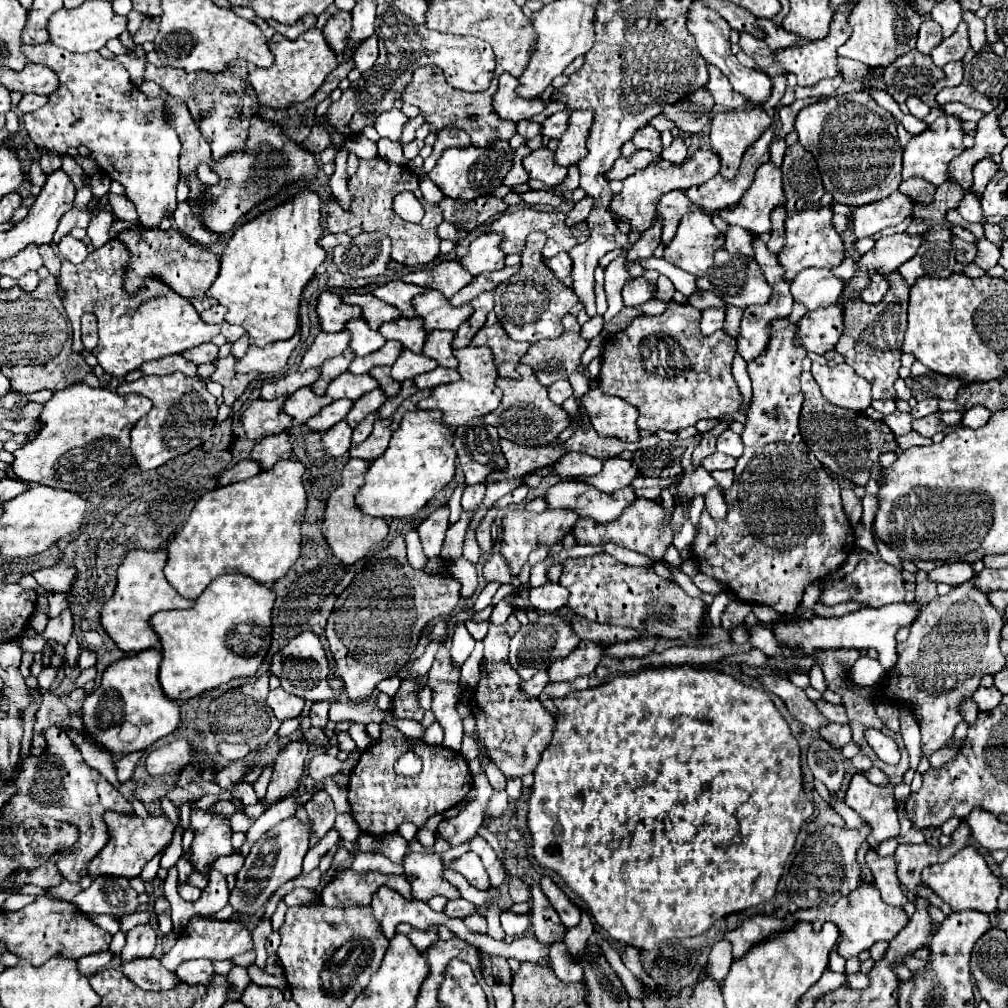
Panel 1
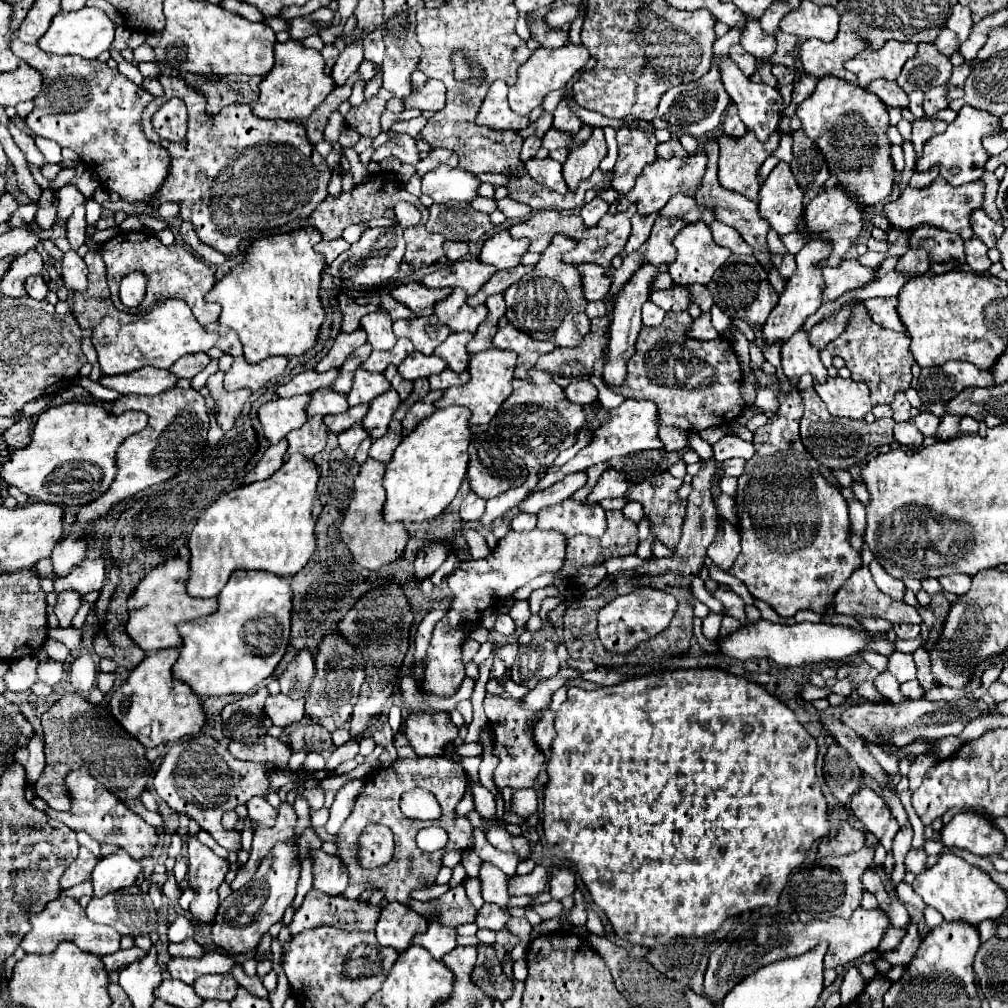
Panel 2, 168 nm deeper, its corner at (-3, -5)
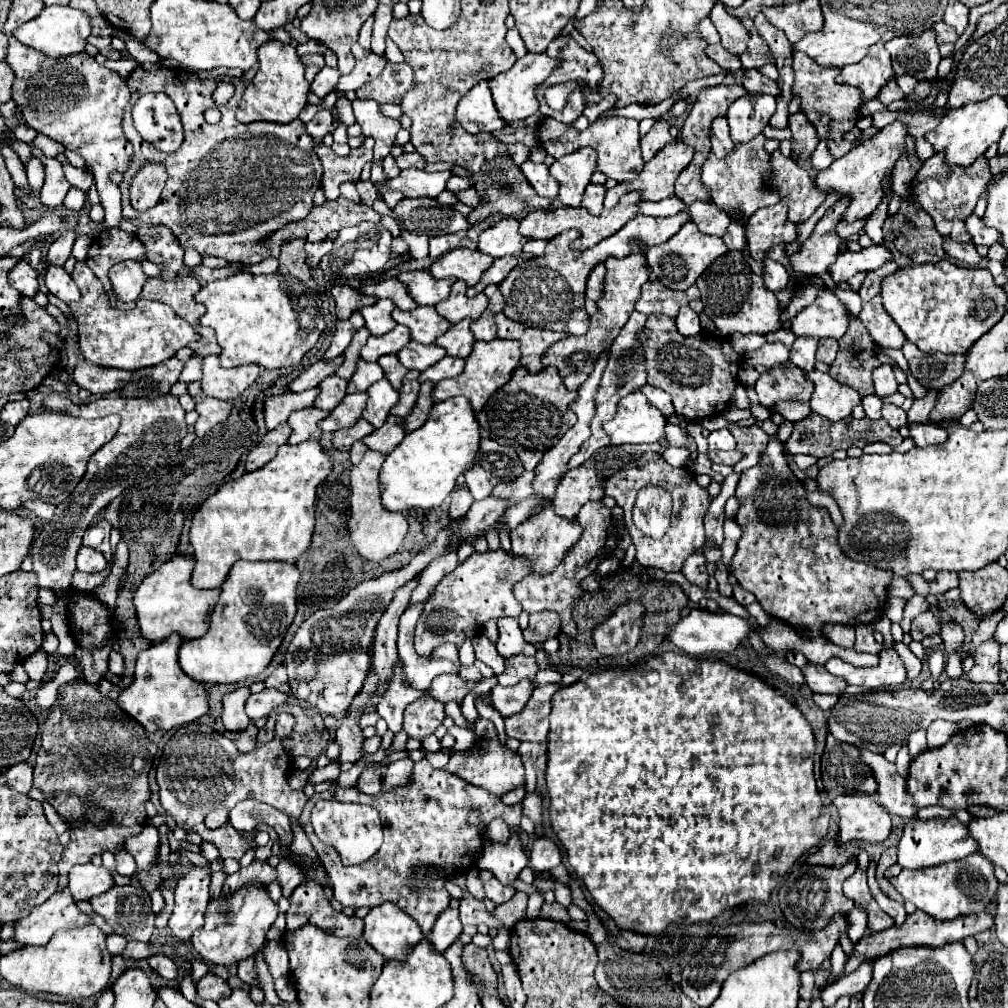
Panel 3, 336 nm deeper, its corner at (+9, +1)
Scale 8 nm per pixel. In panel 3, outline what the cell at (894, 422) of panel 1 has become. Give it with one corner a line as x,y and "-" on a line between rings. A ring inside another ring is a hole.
886,363
874,369
872,381
874,381
874,389
876,389
878,397
888,397
888,395
898,391
898,381
894,379
894,373
892,373
890,365
886,365

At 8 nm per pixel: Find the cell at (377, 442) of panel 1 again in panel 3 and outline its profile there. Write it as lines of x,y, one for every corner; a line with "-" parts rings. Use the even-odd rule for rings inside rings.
390,415
390,417
386,419
386,423
384,423
382,429
376,429
372,435
368,435
368,437
362,439
362,441
366,443
368,449
380,451
380,453
388,455
390,451
394,451
394,449
400,445
400,441
402,441
404,435
406,435
406,429
402,427
402,423
404,423
404,419
398,419
398,417

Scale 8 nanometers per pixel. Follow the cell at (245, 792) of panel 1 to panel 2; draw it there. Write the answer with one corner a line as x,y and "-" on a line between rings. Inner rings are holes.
252,797
246,803
246,807
248,807
248,817
256,819
258,825
264,825
264,827
272,827
274,825
276,809
264,797

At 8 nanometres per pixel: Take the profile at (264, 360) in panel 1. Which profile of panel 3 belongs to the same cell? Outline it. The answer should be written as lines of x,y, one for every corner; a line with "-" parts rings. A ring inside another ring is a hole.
210,355
202,361
202,391
210,397
230,401
236,399
242,391
246,391
258,377
260,367
258,365
242,365
234,369
220,367
220,359
216,355

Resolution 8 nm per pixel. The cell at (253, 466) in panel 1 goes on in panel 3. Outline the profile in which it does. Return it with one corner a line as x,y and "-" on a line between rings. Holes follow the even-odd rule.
282,423
278,425
276,429
268,431
264,435
264,439
250,451
248,455
248,461
246,461
246,471
256,471
260,467
264,467
268,461
272,461
276,457
276,451
280,445
284,445
290,437
290,427
288,423

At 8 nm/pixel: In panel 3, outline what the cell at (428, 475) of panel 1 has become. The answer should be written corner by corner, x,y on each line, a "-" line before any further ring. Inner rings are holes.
452,397
446,401
434,403
428,421
412,431
406,433
404,441
386,455
382,473
380,473
380,489
382,489
382,503
388,511
410,511
410,509
434,509
438,507
448,493
454,489
456,479
474,465
474,457
480,451
480,423
472,411
472,405
466,397

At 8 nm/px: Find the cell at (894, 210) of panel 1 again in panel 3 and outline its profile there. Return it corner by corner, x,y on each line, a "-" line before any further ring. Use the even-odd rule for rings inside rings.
934,153
928,161
924,161
916,181
914,181
914,195
916,195
916,203
922,205
930,217
936,223
936,229
942,235
952,237
954,241
972,241
970,233
966,231
966,219
974,213
974,207
980,199
980,195
986,191
988,183
994,179
994,175
990,173
990,165
988,159
984,155
980,155
970,167
950,167
946,165
946,161
942,159
942,155

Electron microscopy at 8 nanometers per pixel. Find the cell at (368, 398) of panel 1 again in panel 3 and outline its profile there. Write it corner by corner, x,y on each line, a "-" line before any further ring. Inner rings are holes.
380,379
368,389
368,395
370,397
362,417
374,427
382,427
386,417
390,415
390,409
398,403
398,391
390,385
388,379

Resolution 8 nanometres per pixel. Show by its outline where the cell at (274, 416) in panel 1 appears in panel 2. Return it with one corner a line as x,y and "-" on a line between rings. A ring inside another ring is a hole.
298,395
290,399
272,399
258,409
258,419
264,431
266,441
278,443
292,429
298,429
306,423
304,407
310,401
308,395

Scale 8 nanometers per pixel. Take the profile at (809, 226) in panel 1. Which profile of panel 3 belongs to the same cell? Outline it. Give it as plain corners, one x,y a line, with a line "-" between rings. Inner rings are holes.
894,121
894,123
886,125
884,129
880,129
872,139
866,139
862,145
854,147
850,153
836,159
828,169
818,173
816,185
822,191
836,189
842,195
846,195
846,193
852,195
852,203
850,203
848,211
844,213
844,221
852,223
856,219
868,217
880,205
880,201
886,195
884,183
890,181
892,169
894,169
898,157
906,151
906,137
908,137
908,125
902,121

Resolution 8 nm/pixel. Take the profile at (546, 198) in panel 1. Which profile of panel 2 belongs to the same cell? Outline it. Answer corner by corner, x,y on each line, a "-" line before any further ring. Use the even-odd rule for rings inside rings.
510,197
496,201
496,205
498,205
500,211
506,213
508,219
526,219
526,217
530,217
530,207
524,205
524,203
518,203
518,201
510,199

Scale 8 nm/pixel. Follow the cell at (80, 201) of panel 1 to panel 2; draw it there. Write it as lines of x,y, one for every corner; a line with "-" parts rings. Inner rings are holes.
74,209
66,227
68,227
68,241
70,241
72,249
76,251
80,245
86,243
86,211

